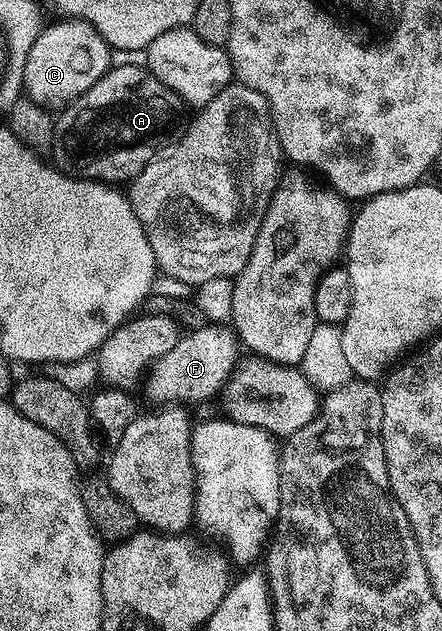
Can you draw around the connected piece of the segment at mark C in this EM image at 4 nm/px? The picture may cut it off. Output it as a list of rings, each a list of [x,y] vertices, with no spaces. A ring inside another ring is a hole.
[[[58,19],[55,22],[55,25],[47,24],[36,43],[32,43],[32,51],[28,51],[28,59],[24,63],[22,84],[25,96],[51,111],[61,110],[84,95],[92,83],[112,68],[110,44],[98,34],[96,27],[87,21],[73,19]]]

